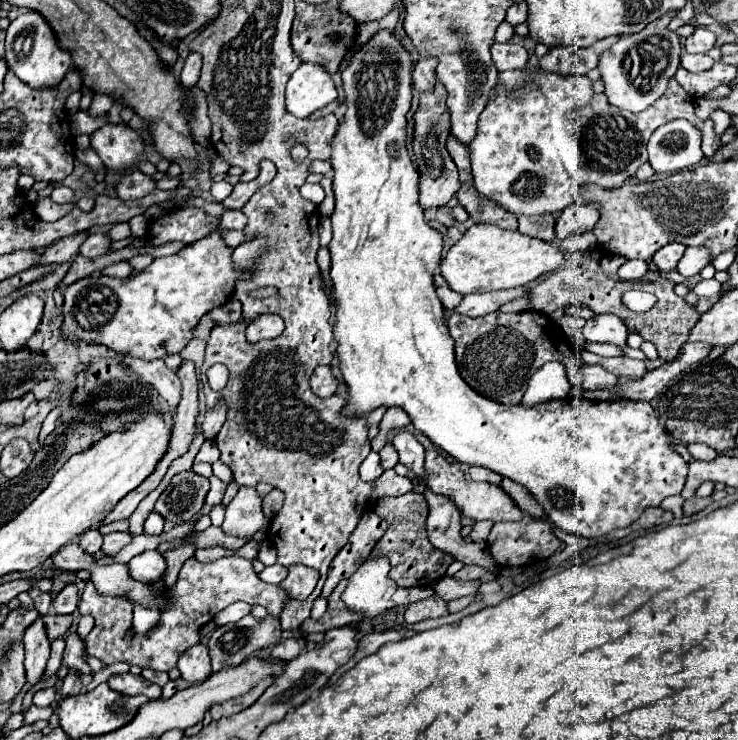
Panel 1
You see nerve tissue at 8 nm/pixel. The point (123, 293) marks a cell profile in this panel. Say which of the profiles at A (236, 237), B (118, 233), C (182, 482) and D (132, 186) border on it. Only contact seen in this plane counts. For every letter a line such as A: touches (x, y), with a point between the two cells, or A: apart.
A: touches (223, 239)
B: apart
C: apart
D: apart

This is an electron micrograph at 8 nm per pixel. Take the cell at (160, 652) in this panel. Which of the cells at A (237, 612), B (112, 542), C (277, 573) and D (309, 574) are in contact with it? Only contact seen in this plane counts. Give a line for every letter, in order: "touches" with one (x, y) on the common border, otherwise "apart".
A: touches (223, 608)
B: apart
C: touches (266, 581)
D: touches (287, 591)

